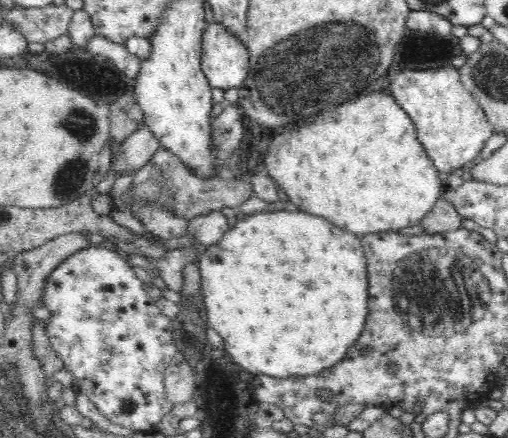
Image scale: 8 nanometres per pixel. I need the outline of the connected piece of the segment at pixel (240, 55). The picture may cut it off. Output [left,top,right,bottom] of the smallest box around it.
[201,23,250,89]

